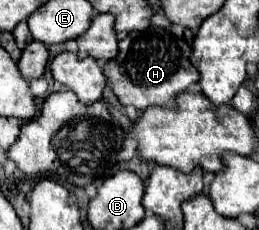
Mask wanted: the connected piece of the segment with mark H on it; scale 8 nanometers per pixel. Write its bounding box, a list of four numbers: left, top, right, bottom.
[104,27,200,111]

